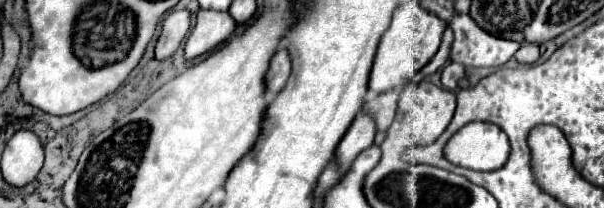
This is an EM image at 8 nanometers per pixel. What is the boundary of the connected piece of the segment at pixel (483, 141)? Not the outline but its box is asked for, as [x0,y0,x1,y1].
[445,123,509,171]

